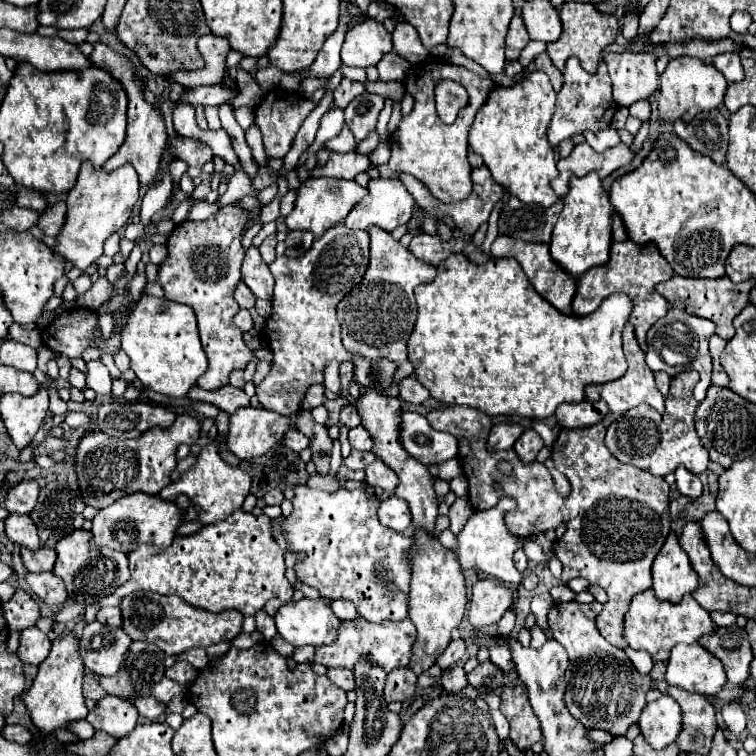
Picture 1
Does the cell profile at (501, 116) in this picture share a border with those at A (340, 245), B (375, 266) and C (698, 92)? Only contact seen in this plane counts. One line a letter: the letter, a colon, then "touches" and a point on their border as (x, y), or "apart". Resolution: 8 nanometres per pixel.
A: apart
B: apart
C: apart

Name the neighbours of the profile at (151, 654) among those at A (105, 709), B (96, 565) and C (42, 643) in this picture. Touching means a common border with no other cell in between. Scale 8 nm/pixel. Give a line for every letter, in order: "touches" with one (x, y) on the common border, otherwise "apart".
A: touches (120, 697)
B: apart
C: apart

